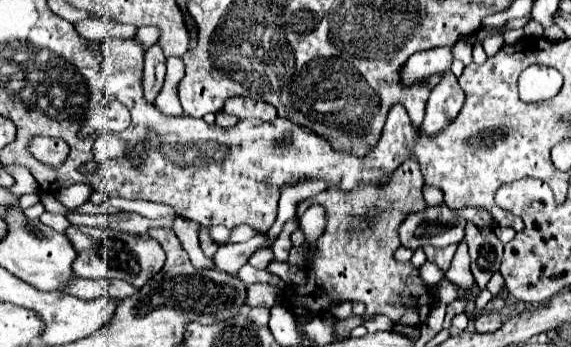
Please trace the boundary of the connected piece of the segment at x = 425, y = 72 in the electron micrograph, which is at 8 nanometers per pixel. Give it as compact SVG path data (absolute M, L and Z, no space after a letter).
M436 47L436 49L414 53L400 69L402 85L410 87L410 85L422 81L424 77L430 77L444 69L450 69L450 65L452 65L450 47Z

